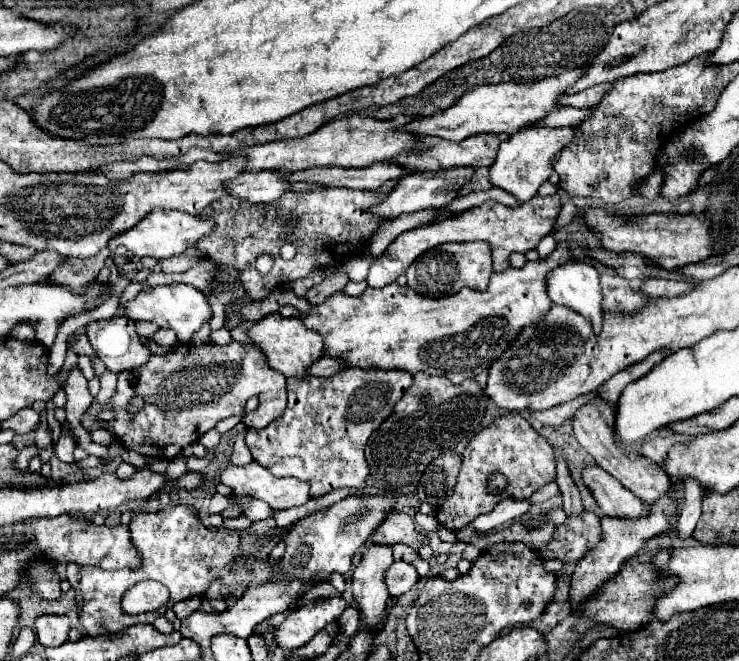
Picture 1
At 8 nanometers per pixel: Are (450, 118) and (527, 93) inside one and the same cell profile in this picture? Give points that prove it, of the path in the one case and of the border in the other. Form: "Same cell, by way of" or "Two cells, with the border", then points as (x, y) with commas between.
Same cell, by way of (514, 101)

